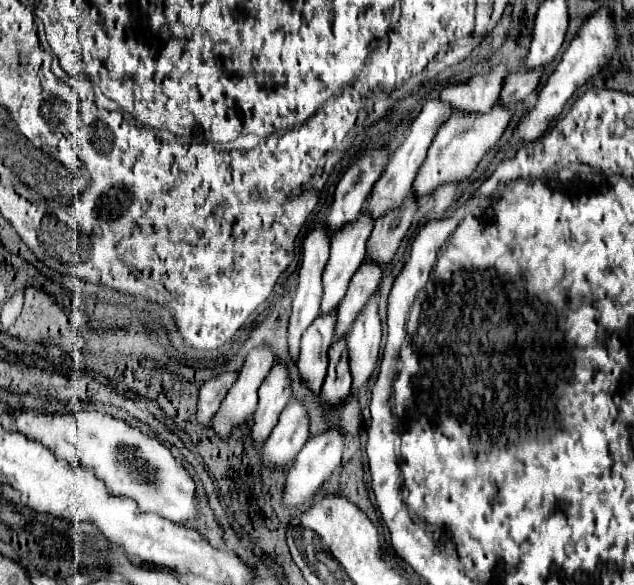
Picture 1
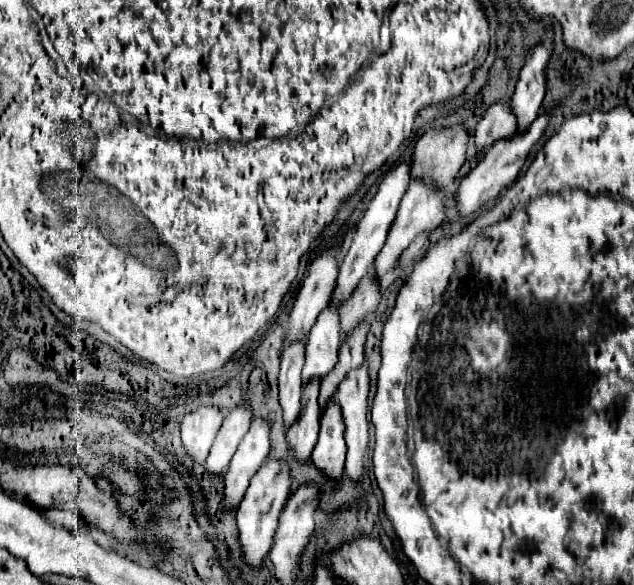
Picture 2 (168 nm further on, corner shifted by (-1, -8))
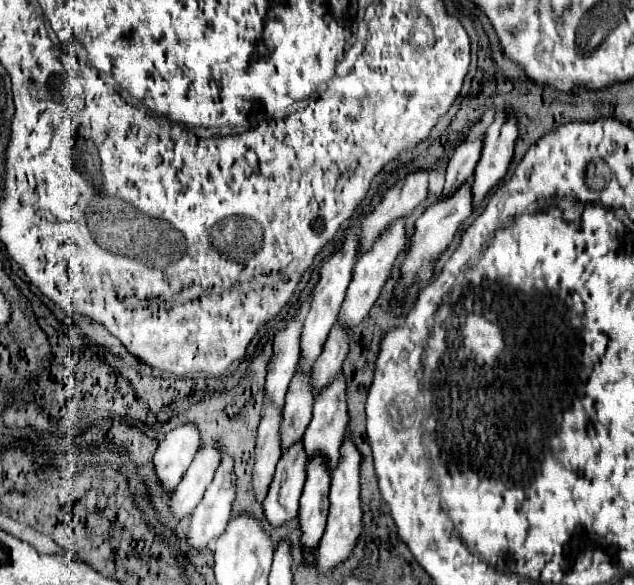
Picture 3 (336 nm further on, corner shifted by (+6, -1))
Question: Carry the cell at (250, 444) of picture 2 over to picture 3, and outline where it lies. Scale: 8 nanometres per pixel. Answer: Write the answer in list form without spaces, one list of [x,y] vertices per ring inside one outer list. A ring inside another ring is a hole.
[[[225,457],[191,517],[191,525],[187,529],[189,549],[201,551],[205,547],[213,547],[215,539],[225,531],[225,525],[229,523],[233,499],[235,499],[233,459]]]

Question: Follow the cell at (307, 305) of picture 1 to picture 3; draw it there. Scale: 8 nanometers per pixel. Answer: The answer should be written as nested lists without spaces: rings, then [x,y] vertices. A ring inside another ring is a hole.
[[[265,405],[263,417],[257,429],[255,465],[253,465],[253,481],[251,481],[253,495],[259,503],[263,503],[263,497],[269,491],[269,481],[273,481],[275,465],[281,457],[279,425],[281,425],[281,413],[273,409],[273,405]]]

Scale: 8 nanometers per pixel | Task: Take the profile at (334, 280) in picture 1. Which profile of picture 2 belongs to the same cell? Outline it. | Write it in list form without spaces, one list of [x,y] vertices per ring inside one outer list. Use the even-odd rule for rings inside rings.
[[[328,302],[328,308],[320,312],[316,324],[312,326],[308,346],[306,346],[306,364],[302,370],[302,382],[310,378],[324,378],[328,370],[336,364],[336,354],[340,348],[340,304]]]

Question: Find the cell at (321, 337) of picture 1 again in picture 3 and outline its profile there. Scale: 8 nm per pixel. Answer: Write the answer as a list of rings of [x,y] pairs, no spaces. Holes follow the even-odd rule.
[[[299,441],[281,455],[273,483],[263,501],[265,519],[273,527],[281,527],[297,517],[303,483],[305,483],[305,451],[303,443]]]

